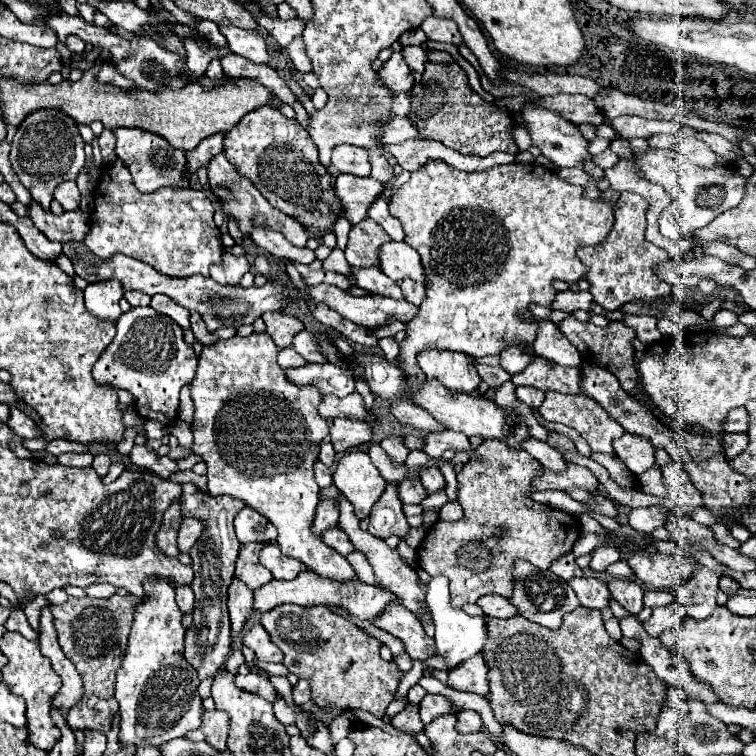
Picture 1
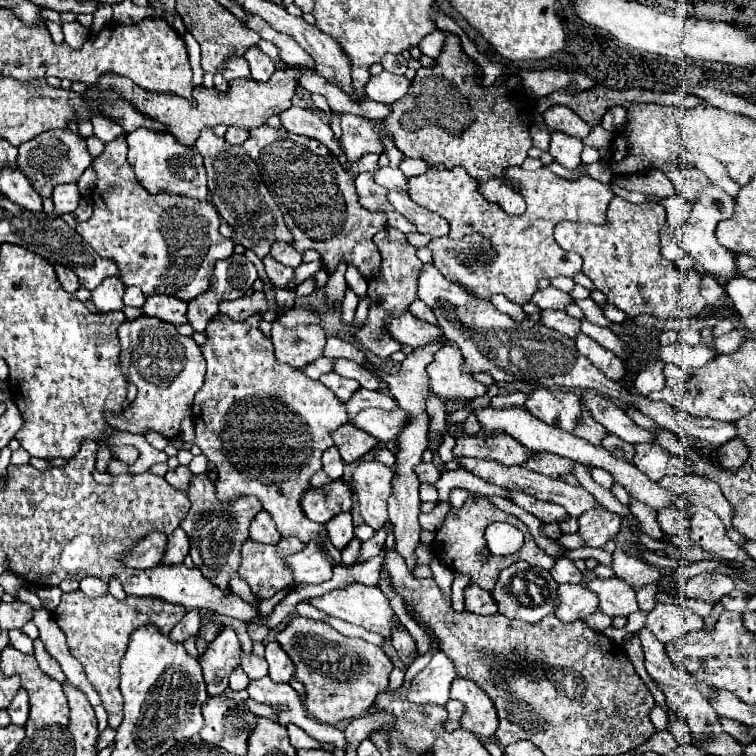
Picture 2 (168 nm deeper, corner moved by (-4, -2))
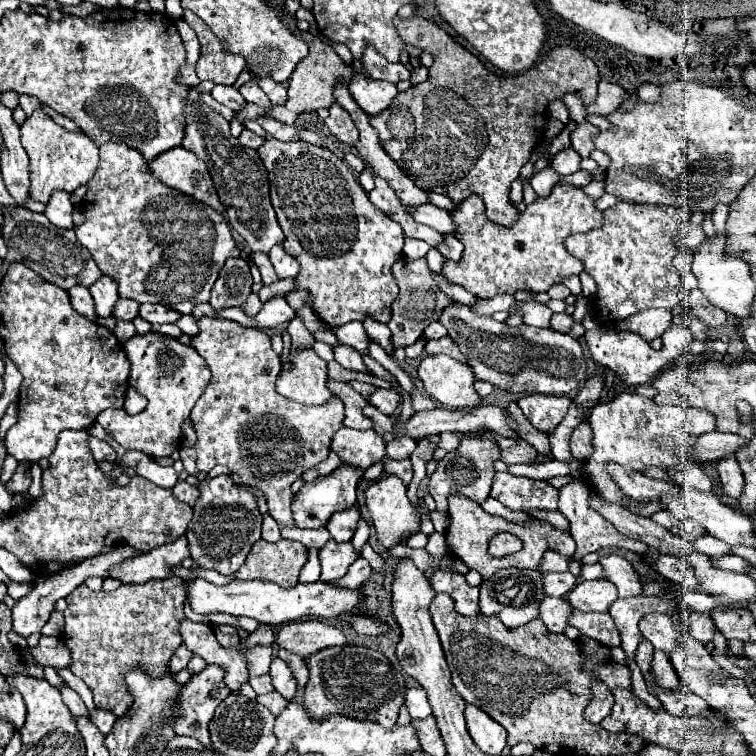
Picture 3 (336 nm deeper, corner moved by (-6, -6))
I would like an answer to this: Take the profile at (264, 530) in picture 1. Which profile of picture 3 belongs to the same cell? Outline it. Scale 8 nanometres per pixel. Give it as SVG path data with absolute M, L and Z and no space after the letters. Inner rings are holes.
M269 515L263 517L263 539L269 543L277 543L281 539L281 531L279 525L275 523L275 519L271 519Z

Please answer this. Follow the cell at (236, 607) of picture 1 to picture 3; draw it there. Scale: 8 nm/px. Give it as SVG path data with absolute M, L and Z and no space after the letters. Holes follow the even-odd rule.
M207 665L201 673L193 675L191 681L185 685L183 695L179 695L181 705L181 719L175 723L177 735L189 735L199 739L205 747L211 749L207 723L215 707L231 693L225 685L225 669L219 665Z

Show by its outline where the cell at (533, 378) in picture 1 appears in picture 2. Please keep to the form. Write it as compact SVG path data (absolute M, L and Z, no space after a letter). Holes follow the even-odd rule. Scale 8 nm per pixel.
M583 395L581 401L585 403L585 407L591 411L593 419L599 421L609 433L617 435L619 439L627 441L627 443L657 443L655 431L643 429L639 425L635 425L621 407L617 407L609 397L601 397L601 395Z

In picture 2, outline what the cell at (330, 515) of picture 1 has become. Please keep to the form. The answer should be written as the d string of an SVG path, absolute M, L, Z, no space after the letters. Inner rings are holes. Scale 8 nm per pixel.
M335 479L323 487L309 487L309 491L301 495L301 507L305 511L305 517L321 525L325 525L335 515L349 511L351 503L353 493L343 479Z

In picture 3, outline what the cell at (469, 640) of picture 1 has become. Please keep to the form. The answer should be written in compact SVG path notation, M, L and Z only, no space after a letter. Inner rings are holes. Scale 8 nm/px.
M413 687L407 691L405 695L405 703L407 703L407 709L409 709L409 715L413 719L425 719L433 713L431 705L429 705L429 699L427 699L427 691L423 687Z

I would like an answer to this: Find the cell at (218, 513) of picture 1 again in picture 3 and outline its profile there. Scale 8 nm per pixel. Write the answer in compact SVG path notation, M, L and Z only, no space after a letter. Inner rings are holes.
M227 475L205 479L197 485L199 499L193 507L195 515L187 527L191 559L203 569L215 569L221 575L233 575L245 561L253 543L261 539L261 513L255 497L235 485Z

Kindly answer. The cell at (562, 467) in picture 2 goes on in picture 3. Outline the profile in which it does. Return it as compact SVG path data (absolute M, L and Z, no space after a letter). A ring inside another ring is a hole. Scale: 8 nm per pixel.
M495 435L499 449L501 449L501 461L505 461L507 465L517 465L517 463L525 463L525 465L537 465L537 457L539 453L535 451L533 445L525 443L525 441L513 441L513 439L503 439L499 435Z

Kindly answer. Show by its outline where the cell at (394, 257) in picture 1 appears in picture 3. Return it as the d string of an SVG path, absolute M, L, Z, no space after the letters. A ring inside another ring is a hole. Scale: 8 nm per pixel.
M455 301L441 311L439 323L445 325L453 343L467 357L475 381L487 381L509 393L537 391L545 395L567 395L587 377L583 349L571 335L553 329L531 327L525 323L519 327L509 327L507 323L499 323L493 317L477 317L469 305Z

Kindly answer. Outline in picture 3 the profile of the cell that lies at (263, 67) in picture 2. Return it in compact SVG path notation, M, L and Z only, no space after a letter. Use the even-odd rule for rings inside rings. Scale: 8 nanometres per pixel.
M261 77L261 79L257 79L257 83L259 83L259 87L265 91L265 95L269 97L271 103L283 103L283 99L287 97L285 85L273 81L271 77Z

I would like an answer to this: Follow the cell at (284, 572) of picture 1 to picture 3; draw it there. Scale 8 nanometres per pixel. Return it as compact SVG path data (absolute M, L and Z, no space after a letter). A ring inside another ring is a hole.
M329 539L325 547L319 549L319 561L321 561L321 581L331 583L341 579L347 573L347 567L359 557L359 553L353 549L351 543L335 543Z

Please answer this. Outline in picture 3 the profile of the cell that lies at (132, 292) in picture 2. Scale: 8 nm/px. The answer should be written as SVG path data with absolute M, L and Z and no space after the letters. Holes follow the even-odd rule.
M119 299L119 303L115 305L113 317L117 319L125 319L125 321L133 321L139 315L139 303L129 301L129 299Z

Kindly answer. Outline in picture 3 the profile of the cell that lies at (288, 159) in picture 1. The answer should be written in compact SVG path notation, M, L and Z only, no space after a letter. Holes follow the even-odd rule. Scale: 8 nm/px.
M267 137L257 149L259 157L269 173L271 199L277 213L277 221L285 231L285 251L301 263L297 275L297 289L311 293L311 309L329 327L343 325L347 321L363 321L369 313L377 321L387 323L387 307L399 293L399 287L391 275L391 265L403 251L403 231L399 223L391 221L389 215L373 207L365 189L355 179L353 171L335 153L325 147L311 145L305 141L277 141Z

